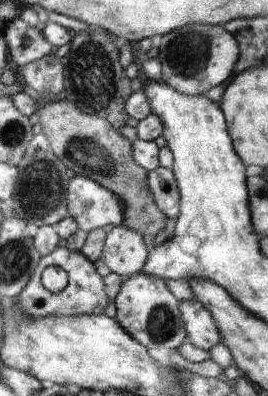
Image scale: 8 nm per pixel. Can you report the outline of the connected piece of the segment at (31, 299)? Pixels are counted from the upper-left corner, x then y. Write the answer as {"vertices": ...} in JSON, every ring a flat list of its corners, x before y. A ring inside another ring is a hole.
{"vertices":[[57,248,49,256,42,255,43,260,39,262,37,270,27,285,27,288,17,297,19,308,29,316,29,318,47,318,47,316,73,316,73,314,103,314,109,298,105,294,105,283,103,277,97,272,92,263,82,252,73,252,66,248],[49,266,60,266,68,273,68,285,60,293,47,290,41,282,43,270]]}

